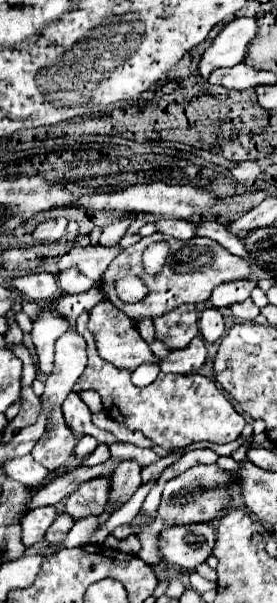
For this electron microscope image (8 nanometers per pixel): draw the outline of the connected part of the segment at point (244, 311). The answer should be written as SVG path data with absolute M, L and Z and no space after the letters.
M245 299L245 303L235 303L231 307L231 313L239 319L245 319L245 321L253 321L257 315L259 315L259 307L251 301L251 299Z

